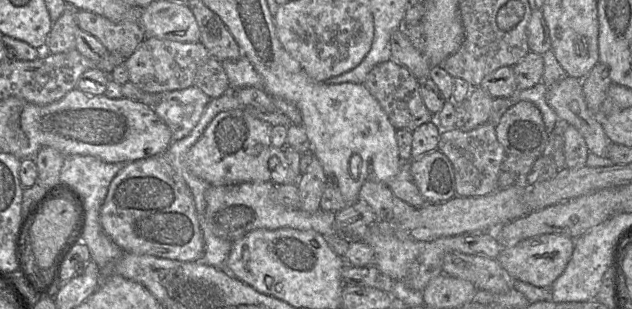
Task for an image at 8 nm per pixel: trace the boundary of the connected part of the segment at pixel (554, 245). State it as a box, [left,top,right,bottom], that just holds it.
[497,233,574,289]

